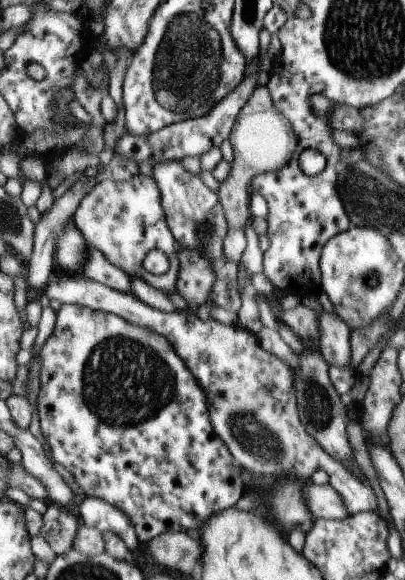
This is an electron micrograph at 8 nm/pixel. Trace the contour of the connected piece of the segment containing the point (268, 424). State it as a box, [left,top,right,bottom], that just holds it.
[44,275,379,514]

